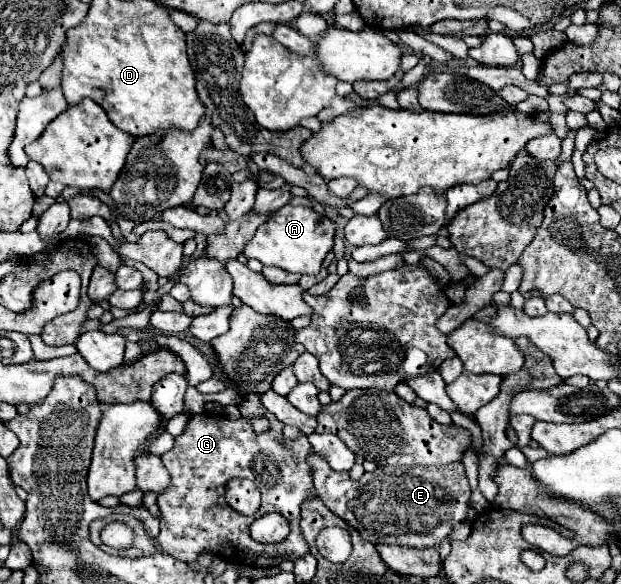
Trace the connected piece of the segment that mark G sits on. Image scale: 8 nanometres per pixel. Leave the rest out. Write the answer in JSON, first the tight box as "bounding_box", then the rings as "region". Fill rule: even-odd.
{"bounding_box":[91,395,315,567],"region":[[[249,395],[241,403],[241,419],[227,419],[223,415],[193,415],[187,423],[187,429],[181,437],[175,439],[175,447],[161,455],[163,465],[171,475],[171,483],[167,491],[159,493],[159,511],[161,511],[161,527],[157,537],[151,538],[137,521],[129,523],[135,525],[135,539],[131,548],[114,549],[105,545],[99,539],[101,529],[111,521],[125,521],[121,513],[113,513],[105,519],[95,519],[91,523],[91,541],[109,555],[121,557],[140,557],[153,554],[158,544],[161,551],[167,551],[179,561],[191,563],[197,559],[201,551],[211,551],[227,561],[249,565],[249,567],[275,567],[285,559],[297,559],[309,553],[307,541],[301,533],[299,519],[301,519],[301,503],[307,497],[315,495],[313,481],[311,481],[311,467],[307,465],[305,457],[311,449],[307,437],[293,439],[289,449],[281,445],[283,423],[275,419],[267,409],[261,407],[257,395]],[[265,417],[271,423],[271,429],[257,435],[253,431],[251,419]],[[233,477],[247,477],[257,483],[263,493],[263,503],[259,515],[277,511],[291,519],[291,533],[287,539],[275,545],[263,545],[251,539],[249,525],[255,517],[245,517],[235,511],[225,501],[225,483]]]}

